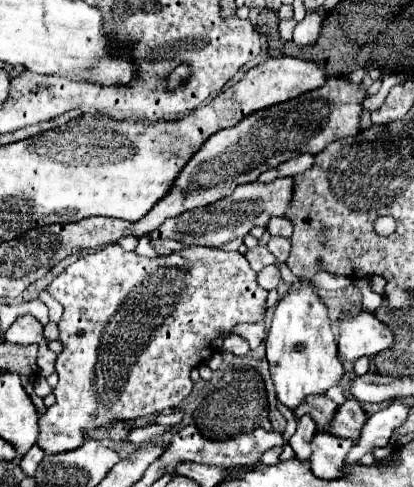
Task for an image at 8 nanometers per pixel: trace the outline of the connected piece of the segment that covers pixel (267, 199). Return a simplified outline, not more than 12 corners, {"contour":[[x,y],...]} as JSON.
{"contour":[[293,180],[237,186],[169,220],[169,238],[217,246],[283,216]]}

